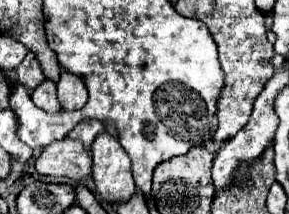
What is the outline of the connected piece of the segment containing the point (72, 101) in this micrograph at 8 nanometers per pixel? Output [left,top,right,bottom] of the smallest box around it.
[56,71,88,111]

